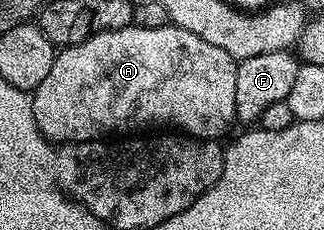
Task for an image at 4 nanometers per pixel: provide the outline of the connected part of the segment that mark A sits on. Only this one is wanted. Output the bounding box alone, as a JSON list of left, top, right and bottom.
[31,24,237,144]

